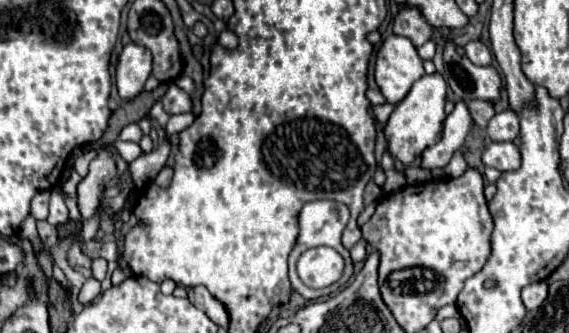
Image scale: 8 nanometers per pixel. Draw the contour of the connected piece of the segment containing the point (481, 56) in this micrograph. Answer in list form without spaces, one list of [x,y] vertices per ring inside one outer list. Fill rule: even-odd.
[[[470,40],[464,46],[464,52],[466,52],[466,56],[476,66],[490,66],[492,64],[492,52],[490,52],[490,48],[484,42],[480,42],[480,40]]]

